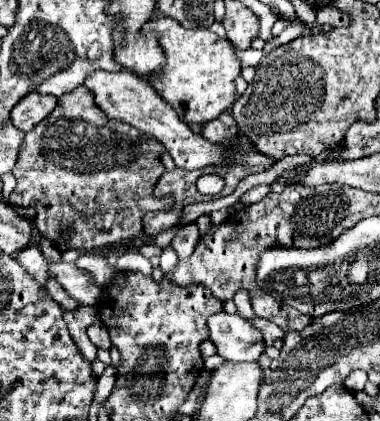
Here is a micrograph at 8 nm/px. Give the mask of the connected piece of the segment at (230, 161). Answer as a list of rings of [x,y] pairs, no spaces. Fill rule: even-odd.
[[[120,70],[120,72],[94,72],[92,76],[86,78],[84,86],[94,92],[94,100],[96,104],[114,120],[122,120],[134,128],[138,128],[140,132],[160,140],[164,144],[164,148],[168,150],[168,154],[172,156],[174,164],[178,168],[184,170],[202,170],[208,166],[216,166],[216,168],[224,168],[230,170],[236,166],[234,156],[232,156],[232,148],[224,146],[224,144],[214,144],[210,140],[204,140],[204,136],[194,134],[174,112],[174,108],[162,100],[152,88],[150,84],[146,84],[144,80],[140,80],[138,76]]]

